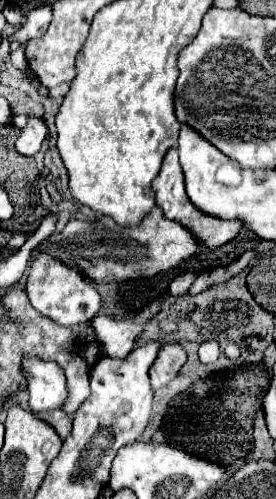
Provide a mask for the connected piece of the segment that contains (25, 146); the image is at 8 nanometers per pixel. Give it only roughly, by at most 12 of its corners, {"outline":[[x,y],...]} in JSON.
{"outline":[[29,115],[17,151],[33,157],[47,139],[47,121]]}

